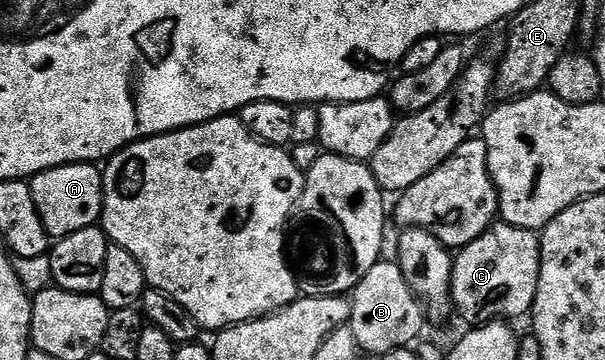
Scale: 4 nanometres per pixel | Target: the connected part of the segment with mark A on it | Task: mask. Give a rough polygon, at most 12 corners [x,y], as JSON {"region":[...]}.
{"region":[[61,165],[29,178],[51,238],[102,220],[102,169]]}

